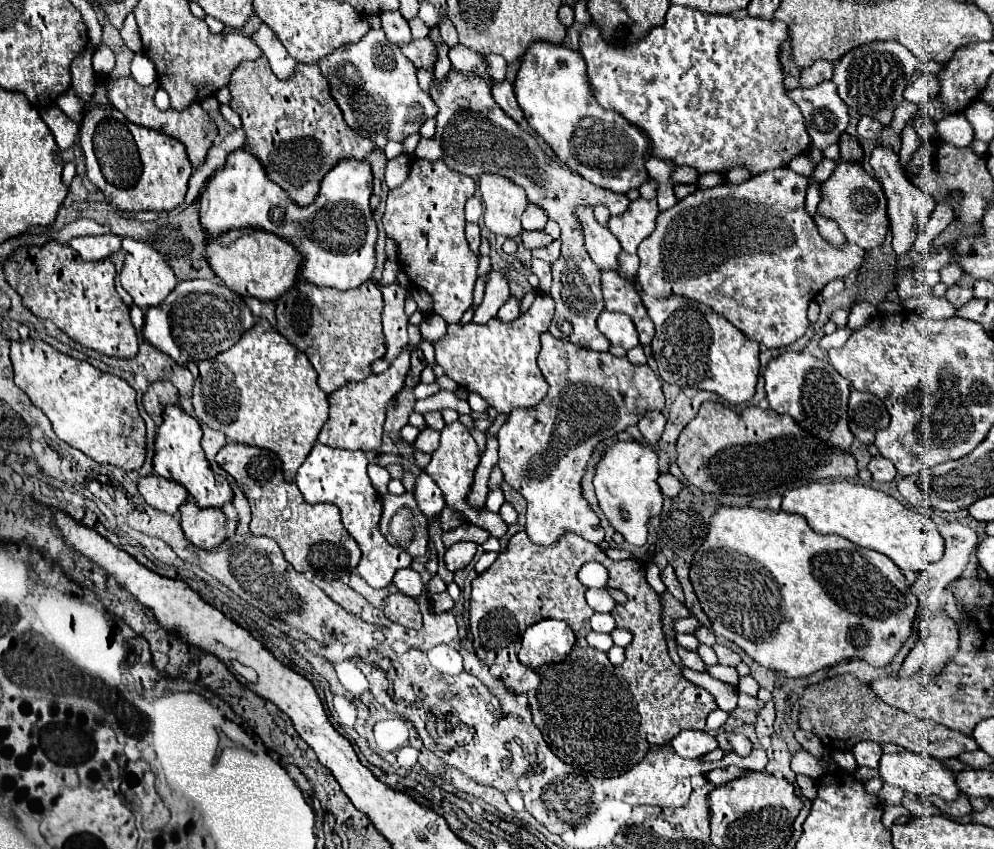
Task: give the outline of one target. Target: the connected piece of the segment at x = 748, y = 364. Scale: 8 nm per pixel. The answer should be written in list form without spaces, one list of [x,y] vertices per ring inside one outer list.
[[[634,277],[630,283],[638,291],[650,319],[656,325],[652,357],[658,365],[658,377],[664,383],[714,391],[732,405],[752,399],[760,371],[758,341],[748,341],[740,329],[734,329],[734,325],[730,325],[730,321],[726,321],[720,313],[712,313],[708,305],[688,301],[688,297],[646,297]]]

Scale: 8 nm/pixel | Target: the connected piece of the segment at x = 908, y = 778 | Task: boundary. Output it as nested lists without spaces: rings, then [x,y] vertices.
[[[894,753],[894,755],[882,755],[880,765],[880,779],[888,785],[900,787],[906,793],[912,793],[916,797],[924,797],[924,795],[938,795],[946,801],[954,801],[958,797],[958,787],[954,781],[954,773],[950,769],[946,769],[938,759],[928,757],[928,755],[916,755],[916,753]]]

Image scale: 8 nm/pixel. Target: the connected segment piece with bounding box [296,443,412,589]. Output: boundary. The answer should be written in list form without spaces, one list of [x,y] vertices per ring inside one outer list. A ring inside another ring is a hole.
[[[316,443],[296,473],[296,485],[302,491],[306,503],[334,503],[340,509],[344,527],[356,539],[362,551],[362,559],[356,571],[364,577],[368,585],[382,589],[392,581],[396,569],[410,565],[412,557],[402,547],[390,545],[380,533],[378,521],[382,511],[382,499],[372,487],[366,467],[368,467],[368,459],[366,459],[366,453],[362,451],[332,449],[328,445]]]

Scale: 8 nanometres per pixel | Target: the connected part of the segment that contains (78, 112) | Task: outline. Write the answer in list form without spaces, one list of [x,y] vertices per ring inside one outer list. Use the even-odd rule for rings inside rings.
[[[68,89],[66,93],[62,93],[56,101],[56,105],[66,113],[66,117],[70,117],[74,123],[80,123],[82,119],[82,103],[80,99],[74,95],[72,89]]]

